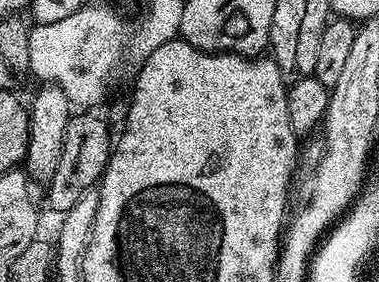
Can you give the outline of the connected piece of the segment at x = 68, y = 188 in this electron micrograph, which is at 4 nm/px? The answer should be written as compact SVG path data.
M74 114L68 122L68 131L64 134L64 150L60 150L60 163L56 166L56 174L45 185L46 200L50 208L57 214L64 214L84 198L84 194L97 189L104 170L110 161L112 136L106 124L98 114Z

